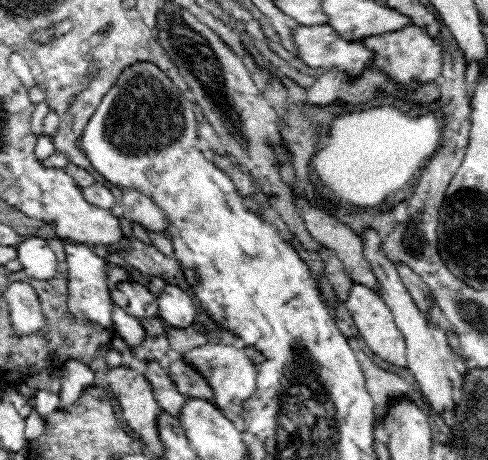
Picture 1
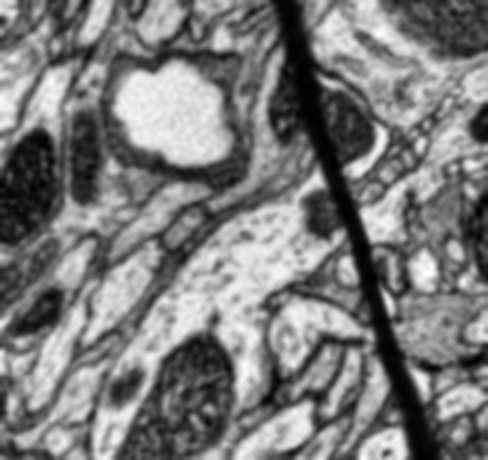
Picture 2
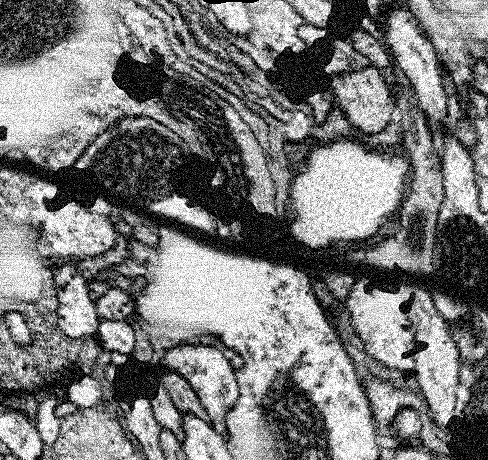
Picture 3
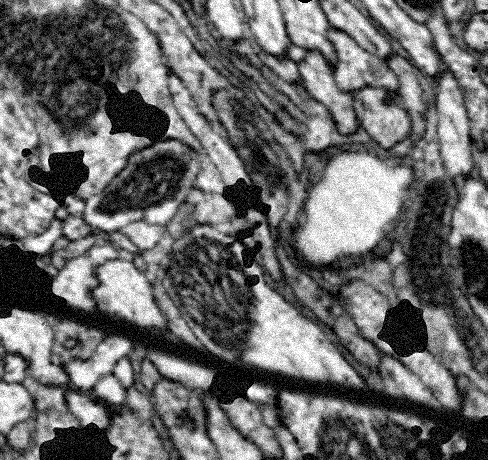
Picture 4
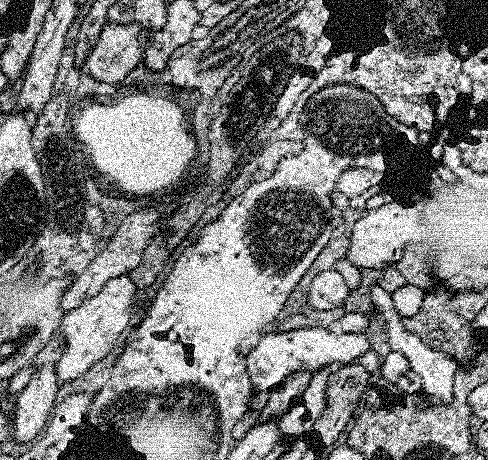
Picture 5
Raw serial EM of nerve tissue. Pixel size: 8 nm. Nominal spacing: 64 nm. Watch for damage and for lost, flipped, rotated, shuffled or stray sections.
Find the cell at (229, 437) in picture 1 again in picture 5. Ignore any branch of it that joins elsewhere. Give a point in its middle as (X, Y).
(259, 441)

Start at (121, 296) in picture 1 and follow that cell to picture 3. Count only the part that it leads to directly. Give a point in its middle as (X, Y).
(114, 305)

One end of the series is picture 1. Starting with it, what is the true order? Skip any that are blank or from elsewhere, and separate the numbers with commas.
1, 3, 2, 5, 4

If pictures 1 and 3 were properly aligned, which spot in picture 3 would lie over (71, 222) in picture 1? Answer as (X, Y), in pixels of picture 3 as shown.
(59, 229)

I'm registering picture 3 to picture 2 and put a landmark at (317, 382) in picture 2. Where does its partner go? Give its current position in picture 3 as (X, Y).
(192, 416)

